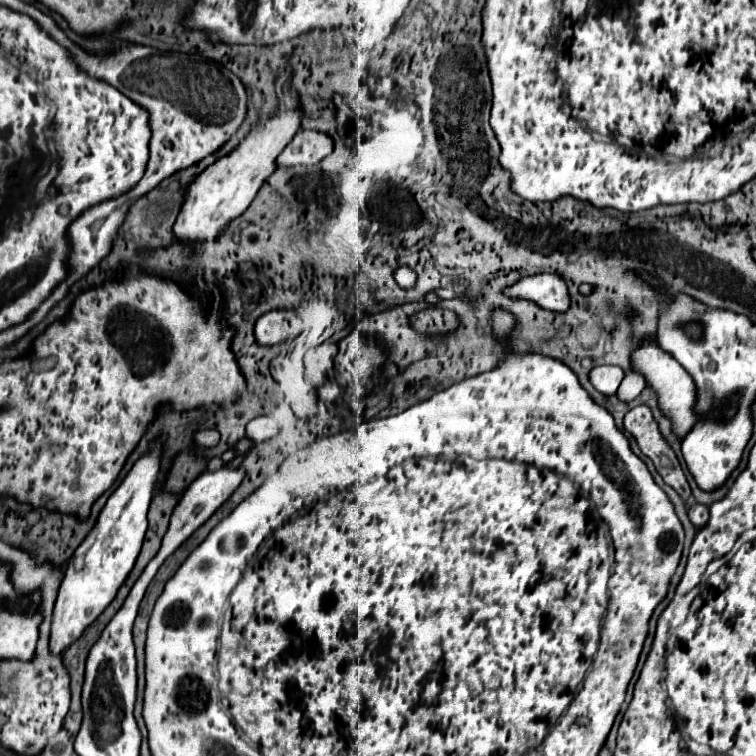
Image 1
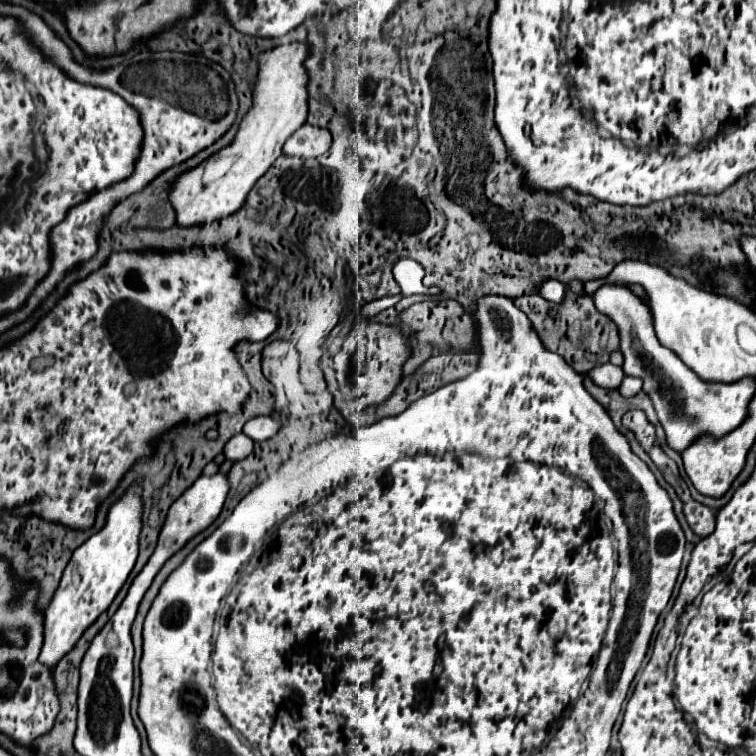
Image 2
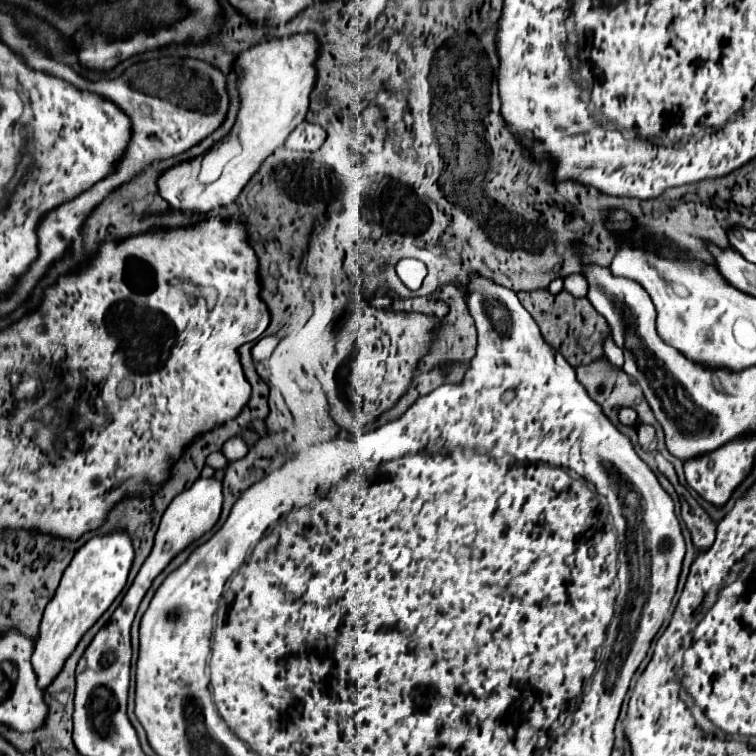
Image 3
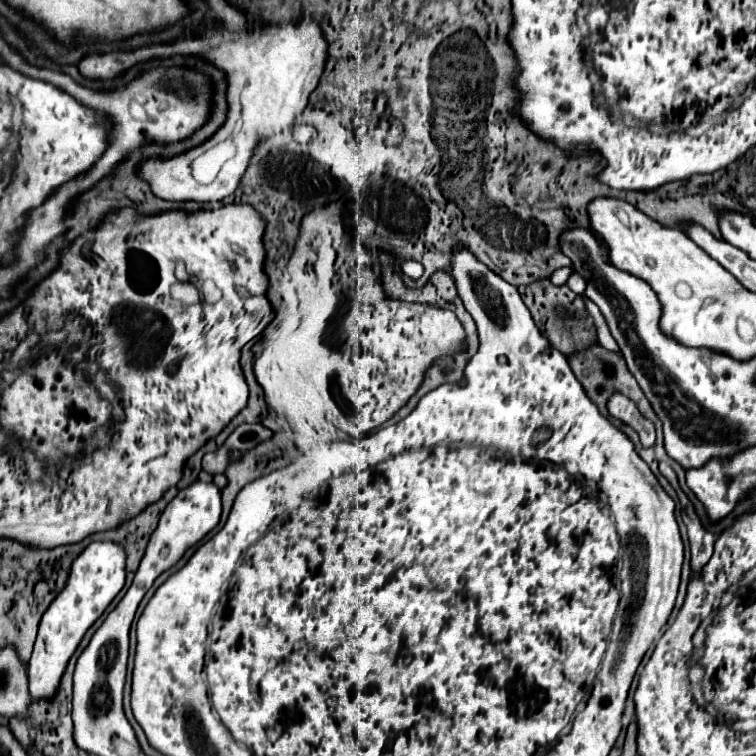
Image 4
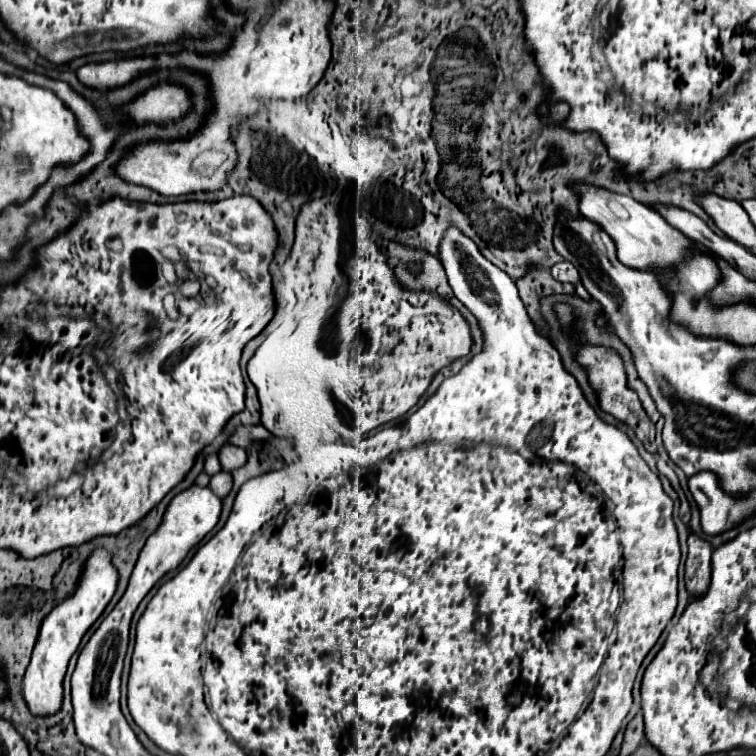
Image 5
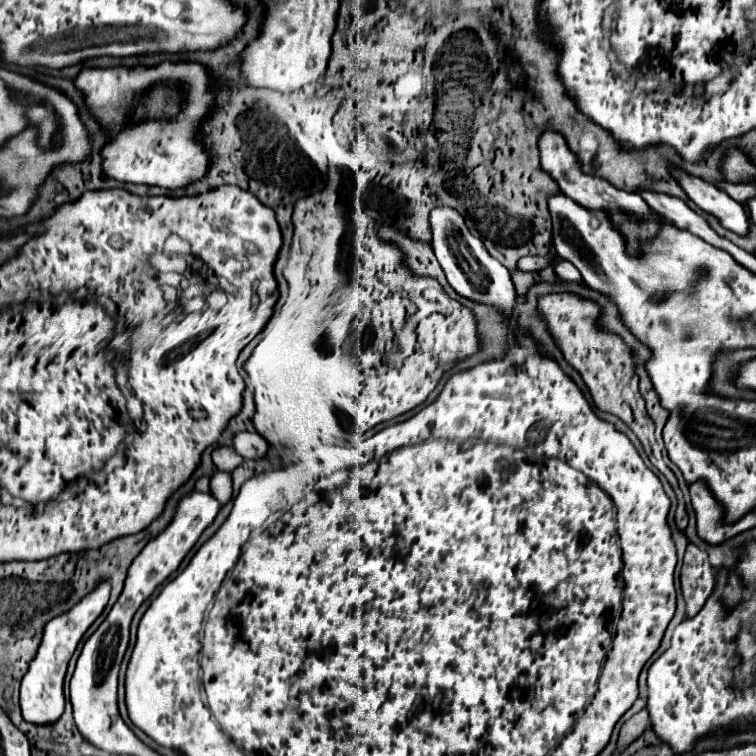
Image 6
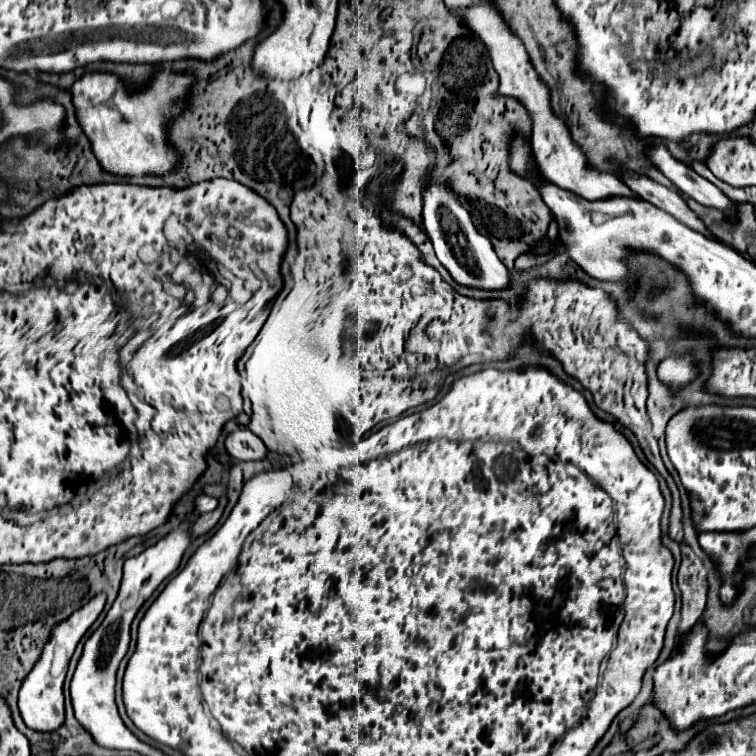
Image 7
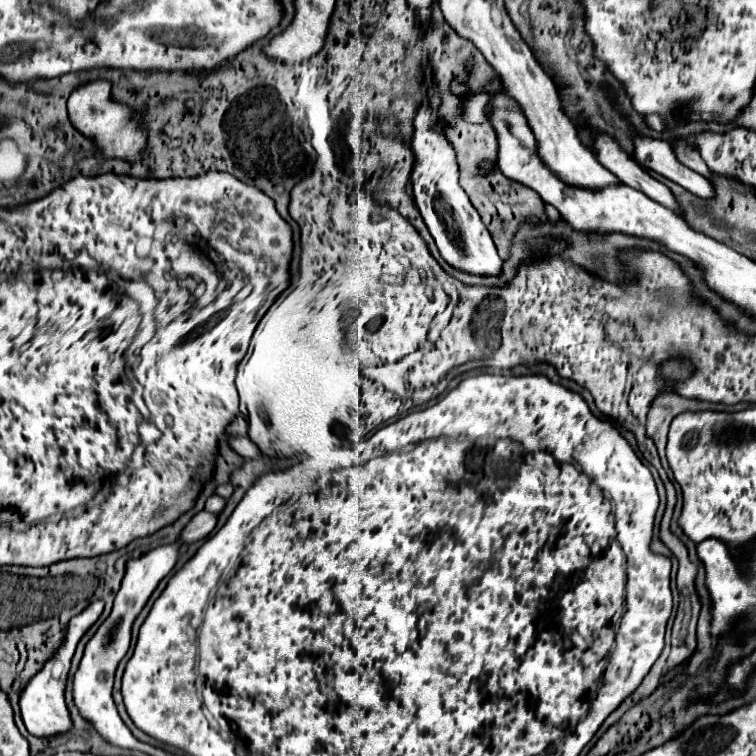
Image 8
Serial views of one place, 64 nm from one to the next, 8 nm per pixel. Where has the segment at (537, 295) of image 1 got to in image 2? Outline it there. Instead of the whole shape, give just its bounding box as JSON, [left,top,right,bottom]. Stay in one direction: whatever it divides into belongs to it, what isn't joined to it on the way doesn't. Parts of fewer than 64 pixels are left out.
[538,280,566,304]

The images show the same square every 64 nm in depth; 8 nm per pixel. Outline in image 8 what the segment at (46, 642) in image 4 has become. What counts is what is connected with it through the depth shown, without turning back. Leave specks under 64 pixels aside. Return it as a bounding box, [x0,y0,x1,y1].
[20,600,104,736]

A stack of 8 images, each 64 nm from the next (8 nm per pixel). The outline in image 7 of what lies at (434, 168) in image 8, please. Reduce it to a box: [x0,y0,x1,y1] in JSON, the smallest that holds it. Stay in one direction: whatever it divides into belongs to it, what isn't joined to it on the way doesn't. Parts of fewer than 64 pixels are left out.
[424,184,510,290]

